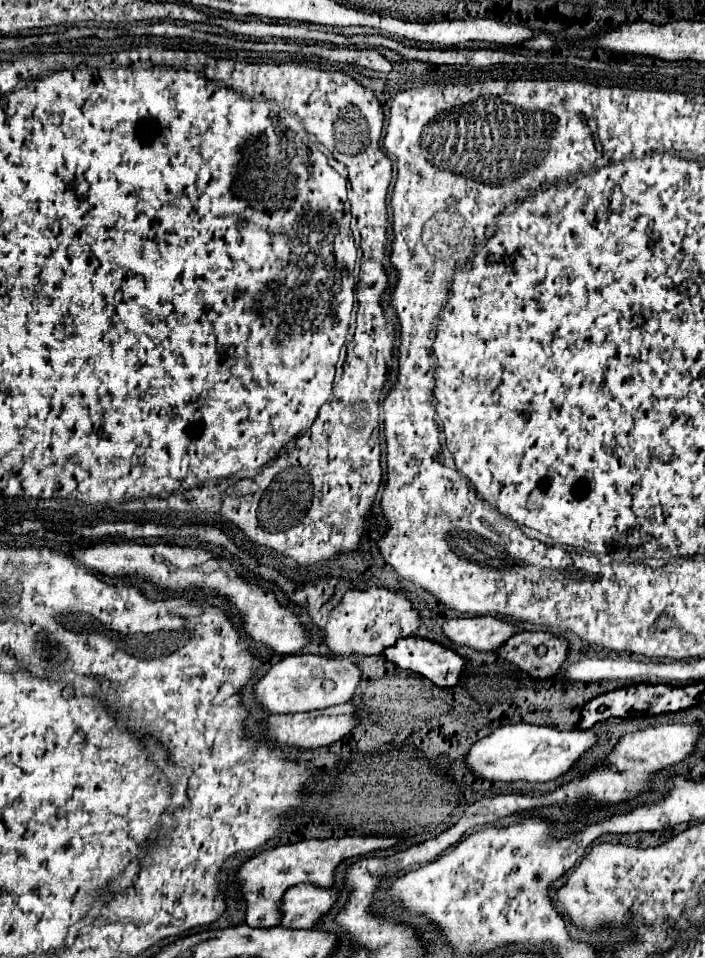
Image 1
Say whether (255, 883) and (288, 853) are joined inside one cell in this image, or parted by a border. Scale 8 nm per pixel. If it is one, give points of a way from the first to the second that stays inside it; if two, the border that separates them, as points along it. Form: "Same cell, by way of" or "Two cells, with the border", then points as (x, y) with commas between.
Same cell, by way of (270, 864)

